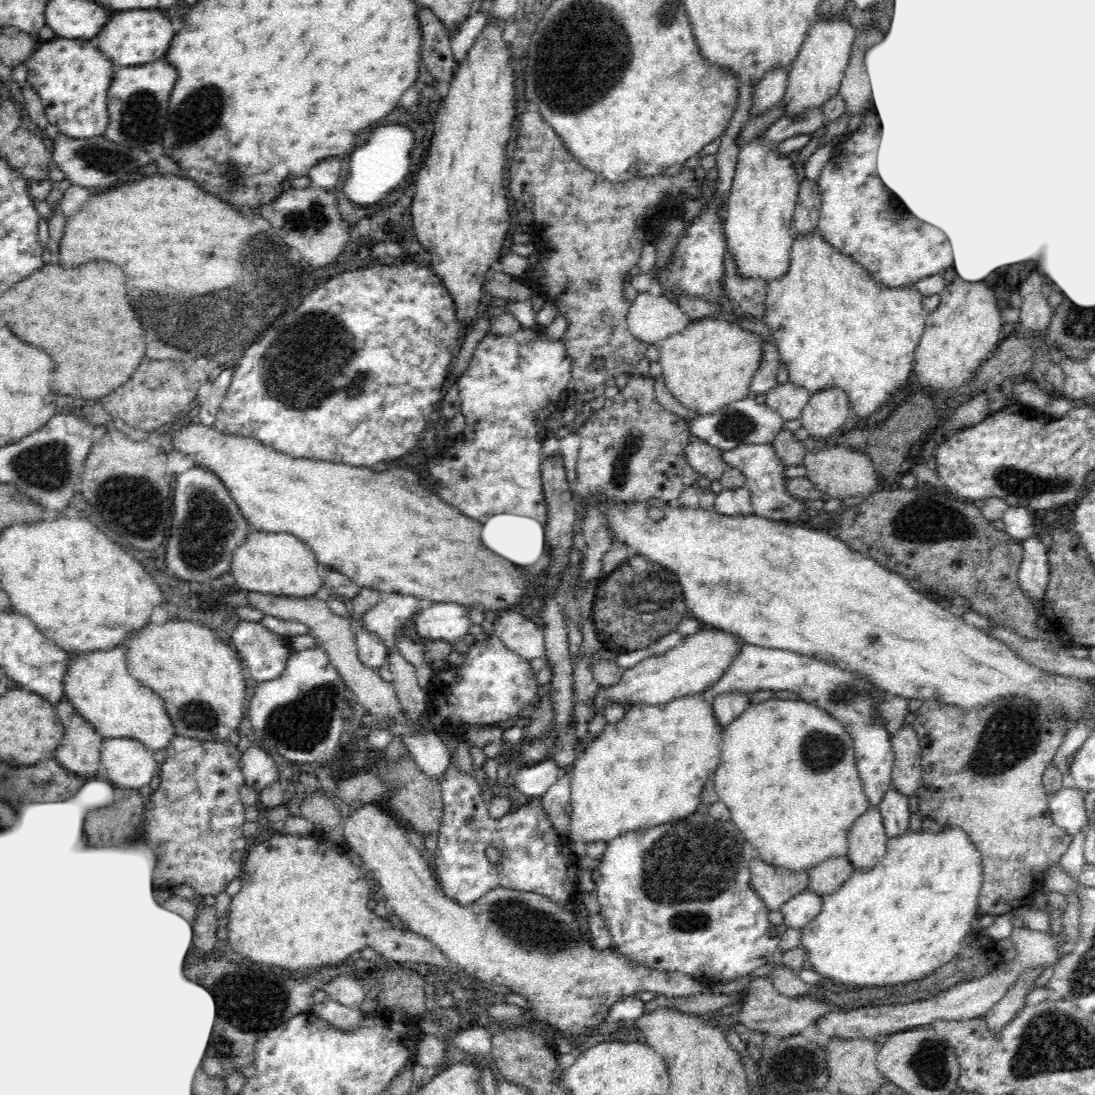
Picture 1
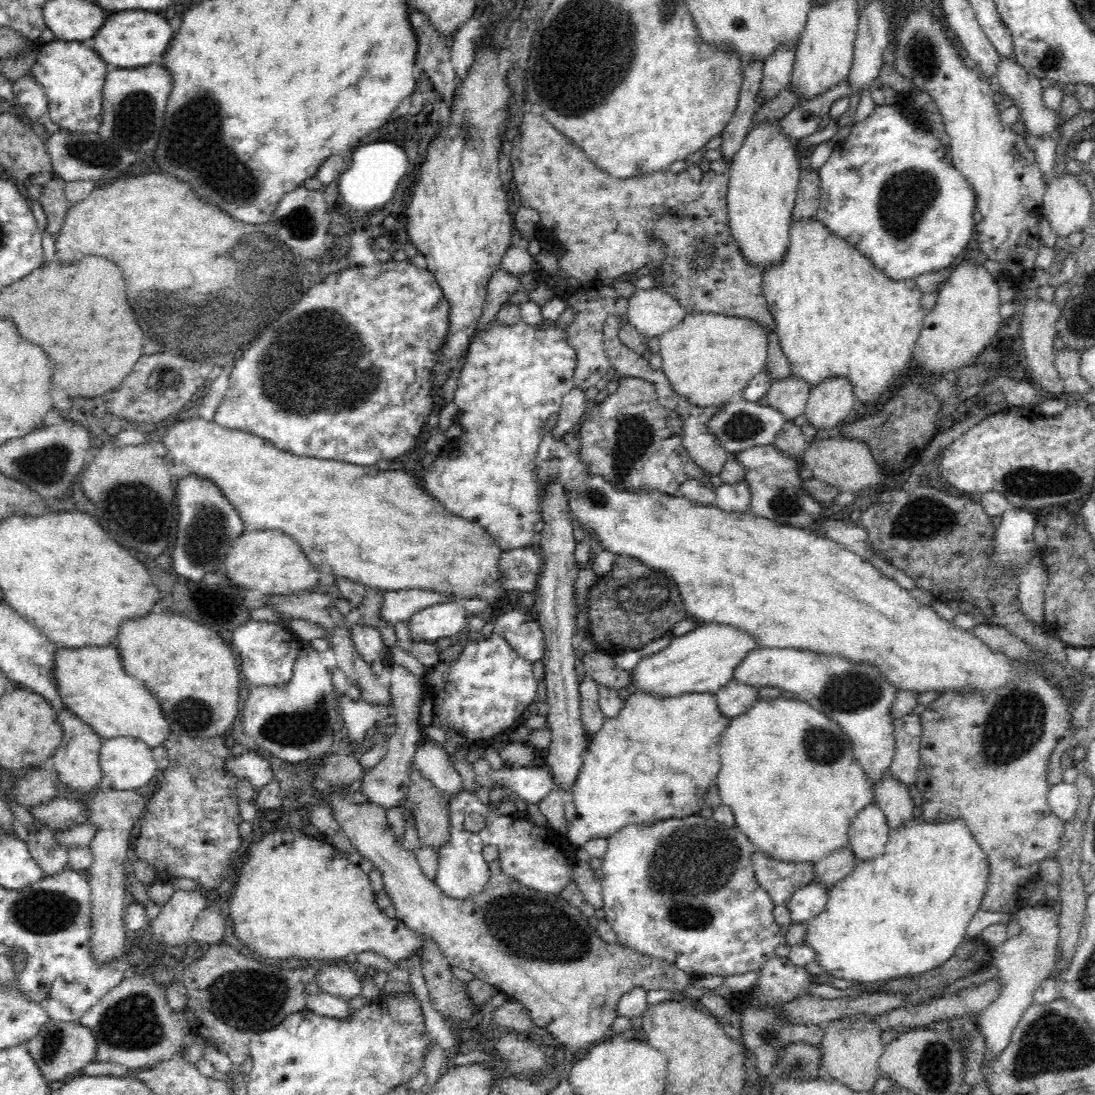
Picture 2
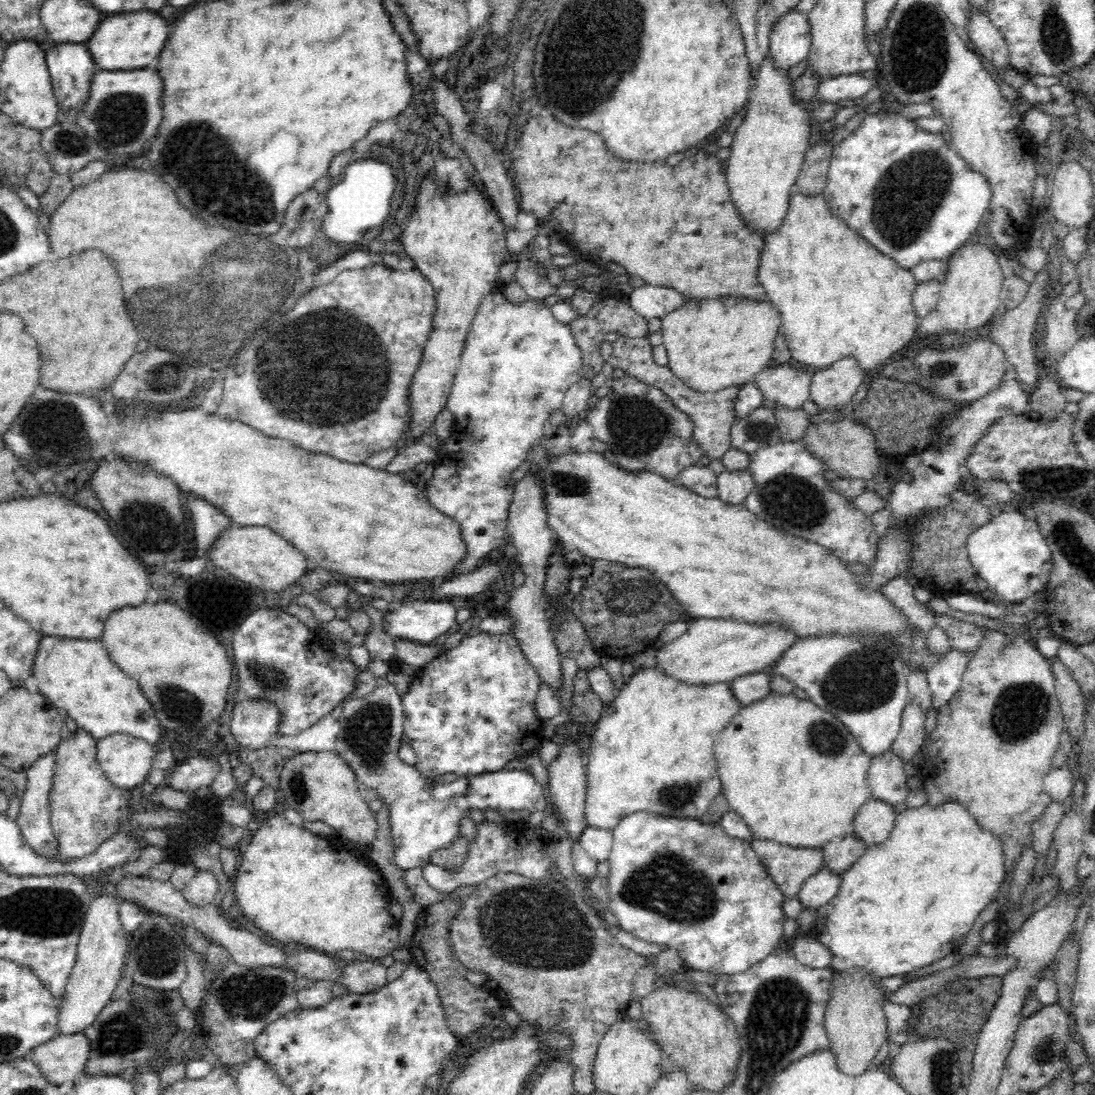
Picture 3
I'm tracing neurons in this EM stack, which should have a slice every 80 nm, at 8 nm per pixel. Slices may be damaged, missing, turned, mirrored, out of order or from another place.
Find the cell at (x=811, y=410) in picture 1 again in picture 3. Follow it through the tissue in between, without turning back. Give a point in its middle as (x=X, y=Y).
(x=832, y=390)

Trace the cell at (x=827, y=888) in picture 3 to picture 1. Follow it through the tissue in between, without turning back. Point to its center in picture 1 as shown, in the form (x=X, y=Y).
(x=799, y=911)

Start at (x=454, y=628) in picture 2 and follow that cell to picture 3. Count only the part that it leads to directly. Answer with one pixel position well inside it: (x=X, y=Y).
(x=419, y=622)

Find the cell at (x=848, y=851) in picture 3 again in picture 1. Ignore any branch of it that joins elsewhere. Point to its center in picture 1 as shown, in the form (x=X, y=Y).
(x=828, y=878)

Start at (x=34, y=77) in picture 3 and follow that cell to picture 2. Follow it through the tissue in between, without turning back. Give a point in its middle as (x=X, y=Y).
(x=32, y=98)

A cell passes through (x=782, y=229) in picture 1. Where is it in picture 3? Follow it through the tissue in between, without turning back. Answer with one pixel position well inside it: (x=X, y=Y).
(x=769, y=148)

